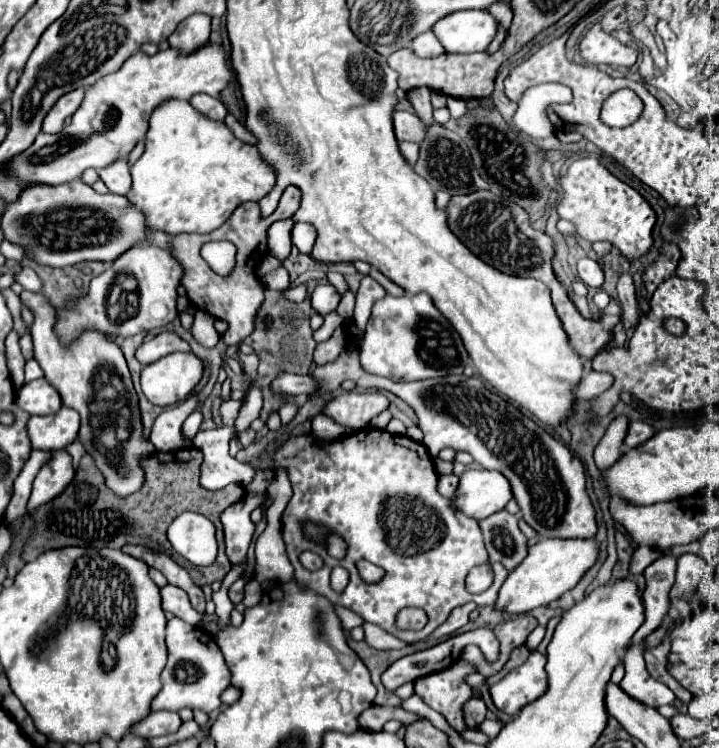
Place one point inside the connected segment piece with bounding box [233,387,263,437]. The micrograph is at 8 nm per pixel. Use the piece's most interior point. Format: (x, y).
(252, 405)

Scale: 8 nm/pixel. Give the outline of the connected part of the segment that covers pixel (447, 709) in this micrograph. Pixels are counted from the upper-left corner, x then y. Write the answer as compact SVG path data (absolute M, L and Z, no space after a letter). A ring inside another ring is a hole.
M459 661L445 671L437 671L415 681L415 693L431 709L441 711L447 723L457 731L465 729L461 707L471 699L471 687L465 683L465 675L469 673L475 673L475 669L469 669L465 661Z

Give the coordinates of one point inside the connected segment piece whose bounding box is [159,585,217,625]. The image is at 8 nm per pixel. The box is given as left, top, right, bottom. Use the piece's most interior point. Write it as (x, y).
(173, 599)

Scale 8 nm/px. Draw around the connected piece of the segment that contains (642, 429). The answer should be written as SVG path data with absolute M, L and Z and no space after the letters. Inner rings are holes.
M631 421L631 425L629 425L629 433L627 433L623 445L625 445L627 449L631 449L631 447L639 447L639 445L645 443L647 439L651 439L653 433L655 433L655 429L653 429L649 423L645 423L645 421Z

